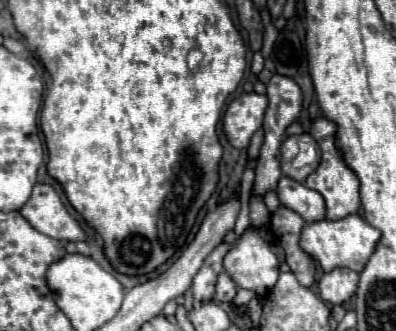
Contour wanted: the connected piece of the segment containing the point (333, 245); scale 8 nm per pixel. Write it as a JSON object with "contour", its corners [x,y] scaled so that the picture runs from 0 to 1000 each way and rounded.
{"contour":[[[884,647],[864,665],[803,665],[768,677],[758,713],[758,749],[773,767],[783,767],[793,785],[803,785],[818,822],[833,822],[838,810],[884,810],[894,822],[914,822],[955,725],[960,725],[960,701],[949,689],[939,689],[904,647]]]}

